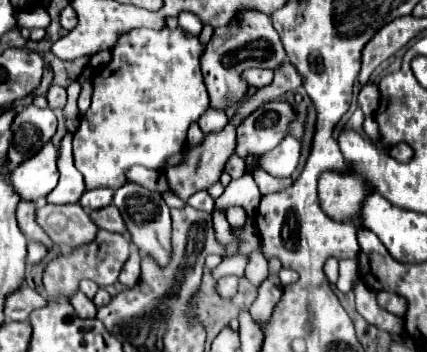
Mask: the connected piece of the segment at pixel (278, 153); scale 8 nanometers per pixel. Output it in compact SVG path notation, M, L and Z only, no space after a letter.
M286 136L274 150L270 150L268 154L256 156L258 166L276 178L292 176L300 162L300 148L302 144L296 138Z

